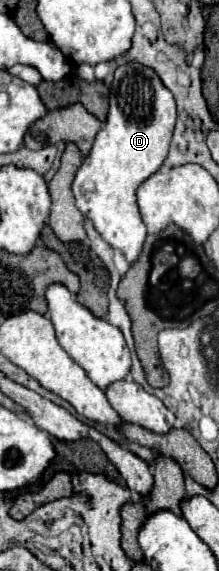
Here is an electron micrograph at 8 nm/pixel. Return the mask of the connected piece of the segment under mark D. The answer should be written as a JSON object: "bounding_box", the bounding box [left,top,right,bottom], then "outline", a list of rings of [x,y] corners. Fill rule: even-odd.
{"bounding_box":[72,62,174,264],"outline":[[[136,62],[116,68],[110,88],[108,118],[96,134],[92,150],[82,158],[72,192],[80,212],[94,222],[96,230],[110,246],[124,252],[130,264],[142,252],[146,238],[146,226],[138,220],[136,188],[162,166],[170,148],[174,122],[174,96],[164,88],[160,76],[156,76],[152,68]]]}

